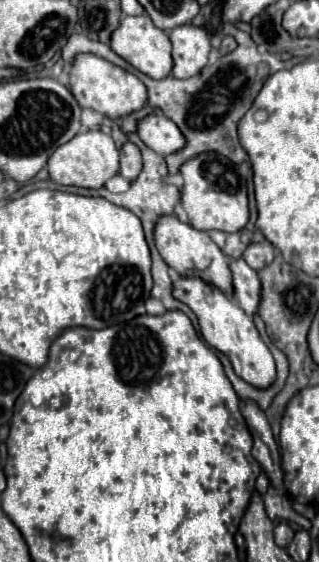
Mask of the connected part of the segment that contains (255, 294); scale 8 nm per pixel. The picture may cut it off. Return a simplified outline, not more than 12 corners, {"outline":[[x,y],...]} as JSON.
{"outline":[[232,262],[234,298],[248,316],[262,300],[258,272]]}

